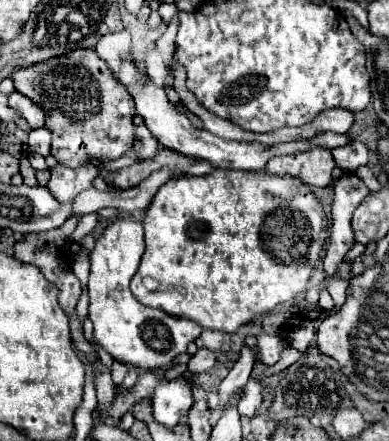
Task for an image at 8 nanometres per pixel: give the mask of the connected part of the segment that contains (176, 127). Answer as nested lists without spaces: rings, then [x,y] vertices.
[[[124,57],[122,59],[122,67],[118,71],[114,71],[114,77],[118,83],[122,83],[126,87],[126,91],[132,95],[132,101],[134,101],[134,107],[136,107],[136,113],[144,119],[144,125],[150,129],[150,133],[158,139],[158,143],[166,149],[172,149],[176,153],[182,153],[186,157],[192,157],[192,159],[202,159],[202,161],[208,161],[212,167],[216,169],[236,169],[236,171],[260,171],[264,169],[266,161],[274,155],[292,155],[292,153],[300,153],[300,151],[306,151],[314,145],[320,145],[320,147],[328,147],[328,149],[334,149],[334,147],[340,147],[340,145],[346,145],[350,143],[350,137],[344,133],[344,135],[338,135],[338,133],[320,133],[316,135],[314,139],[308,139],[308,141],[296,141],[296,143],[280,143],[276,147],[266,147],[266,145],[260,145],[260,143],[238,143],[238,141],[228,141],[228,139],[222,139],[218,135],[212,135],[210,131],[206,129],[196,129],[190,119],[182,113],[176,111],[176,107],[168,101],[166,97],[166,91],[162,87],[158,87],[150,75],[140,69],[138,65],[134,65],[134,57]]]

